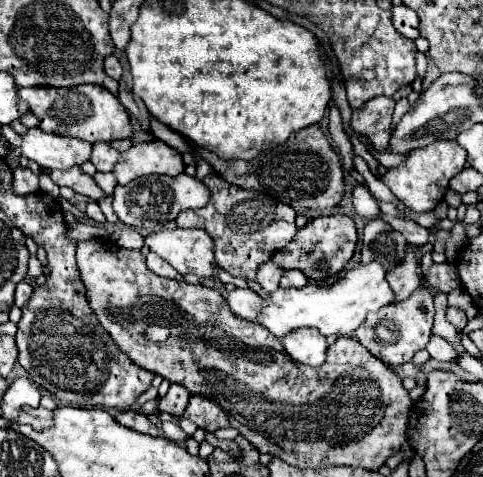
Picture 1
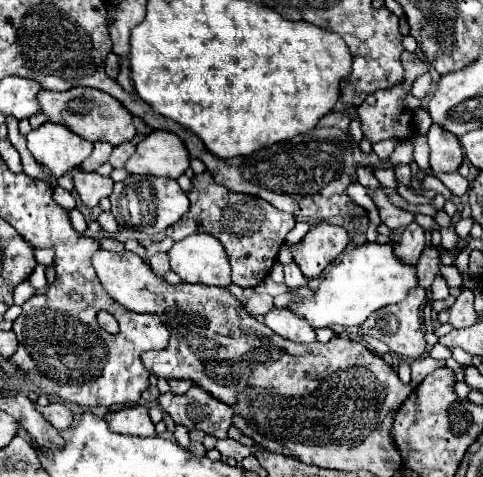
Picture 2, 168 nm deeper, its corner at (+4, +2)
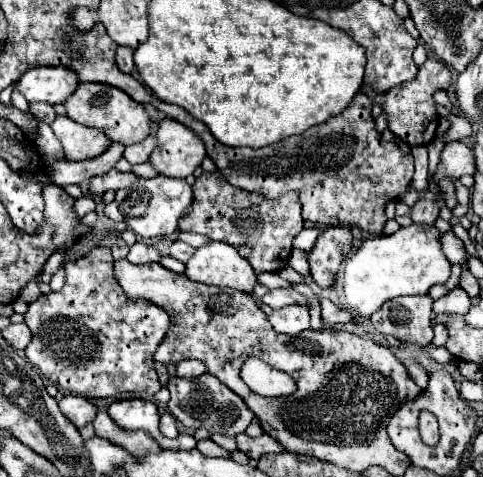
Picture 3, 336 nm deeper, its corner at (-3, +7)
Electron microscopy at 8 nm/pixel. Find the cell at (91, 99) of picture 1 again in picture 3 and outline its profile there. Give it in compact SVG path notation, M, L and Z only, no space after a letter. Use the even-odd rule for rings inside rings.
M79 83L77 89L71 93L71 97L63 103L67 109L67 117L87 125L87 127L95 127L101 129L111 141L119 141L123 145L133 145L143 141L149 135L149 115L143 109L143 105L131 101L131 97L127 97L127 93L111 87L111 85L103 85L103 83Z

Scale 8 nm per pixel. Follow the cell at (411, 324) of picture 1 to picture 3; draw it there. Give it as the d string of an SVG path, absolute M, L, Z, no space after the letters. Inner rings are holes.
M429 295L395 297L371 315L371 323L383 335L393 335L407 345L427 347L433 339L431 305Z

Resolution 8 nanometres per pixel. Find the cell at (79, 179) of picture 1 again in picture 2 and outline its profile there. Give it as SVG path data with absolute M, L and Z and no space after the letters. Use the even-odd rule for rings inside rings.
M74 172L74 188L80 196L80 200L88 206L94 208L98 206L100 198L110 196L112 194L112 178L100 176L98 172L90 172L90 174L82 174L82 172Z

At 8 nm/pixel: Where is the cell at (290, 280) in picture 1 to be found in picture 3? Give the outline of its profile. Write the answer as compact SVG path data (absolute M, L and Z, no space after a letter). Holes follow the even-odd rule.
M293 249L293 253L291 253L291 259L289 259L289 265L297 271L297 273L301 273L301 275L309 275L309 263L307 263L307 255L305 255L305 251L299 251L299 249Z

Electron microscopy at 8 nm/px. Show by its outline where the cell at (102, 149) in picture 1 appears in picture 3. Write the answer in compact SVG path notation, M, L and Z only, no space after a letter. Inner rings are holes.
M149 135L149 137L143 139L141 143L127 145L123 157L125 157L131 165L135 165L135 163L147 163L147 157L151 155L151 149L155 149L155 137Z

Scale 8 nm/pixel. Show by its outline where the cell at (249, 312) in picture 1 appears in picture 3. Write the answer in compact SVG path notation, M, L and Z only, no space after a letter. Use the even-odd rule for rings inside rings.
M273 289L261 299L261 303L269 305L273 309L279 309L285 305L307 305L305 297L301 293L297 293L295 289Z

